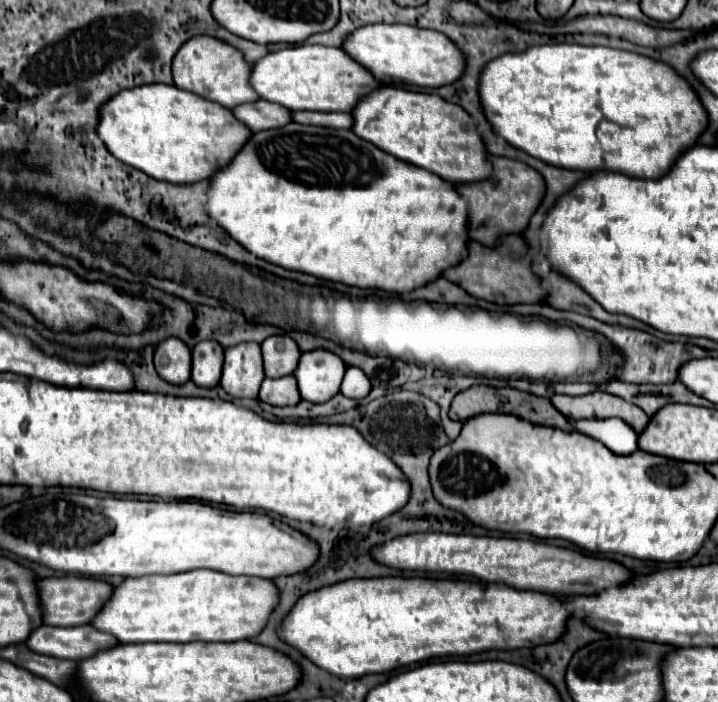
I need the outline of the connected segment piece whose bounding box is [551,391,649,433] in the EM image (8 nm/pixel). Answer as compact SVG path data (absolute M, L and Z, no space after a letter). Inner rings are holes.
M595 391L587 395L553 395L551 403L569 419L607 419L607 417L619 417L625 423L629 423L635 433L643 433L649 417L641 407L635 407L633 403L627 403L619 399L617 395Z

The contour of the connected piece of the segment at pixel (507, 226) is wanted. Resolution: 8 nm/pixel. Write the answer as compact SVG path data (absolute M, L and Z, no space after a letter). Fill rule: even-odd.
M489 157L489 163L493 169L489 179L455 185L457 193L467 201L469 239L479 241L483 245L495 245L499 235L505 233L521 233L527 227L531 213L535 211L545 193L543 177L525 163L505 157Z

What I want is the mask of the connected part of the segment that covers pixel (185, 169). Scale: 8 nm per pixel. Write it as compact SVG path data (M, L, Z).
M153 83L119 91L111 99L107 99L99 107L97 135L115 159L147 173L153 179L169 183L195 183L209 179L213 169L227 163L251 135L251 131L243 123L237 123L237 119L231 115L233 113L223 105L201 99L195 93L187 93L183 89L177 89L175 85Z

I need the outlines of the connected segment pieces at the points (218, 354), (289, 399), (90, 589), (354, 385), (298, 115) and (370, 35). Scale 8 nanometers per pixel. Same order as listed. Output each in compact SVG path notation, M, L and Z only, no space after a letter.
M203 341L193 347L191 381L199 387L215 387L221 379L223 347L215 341Z
M291 375L287 377L279 377L279 379L263 379L261 383L261 391L259 391L259 399L263 403L269 403L269 405L279 405L279 407L285 407L285 405L295 405L301 401L299 397L299 391L297 391L297 383Z
M49 577L35 581L37 585L37 597L39 597L39 609L43 625L57 625L57 627L73 627L73 625L85 625L89 619L103 607L103 603L111 595L111 585L103 581L95 581L89 577Z
M347 367L343 383L341 383L341 393L349 399L363 399L367 397L369 391L371 391L371 383L367 375L363 375L359 367Z
M291 111L291 119L295 123L311 123L321 127L335 127L335 129L349 129L351 115L349 113L317 113L317 111Z
M365 25L347 35L341 49L387 85L441 87L463 73L463 55L443 33L413 25Z

